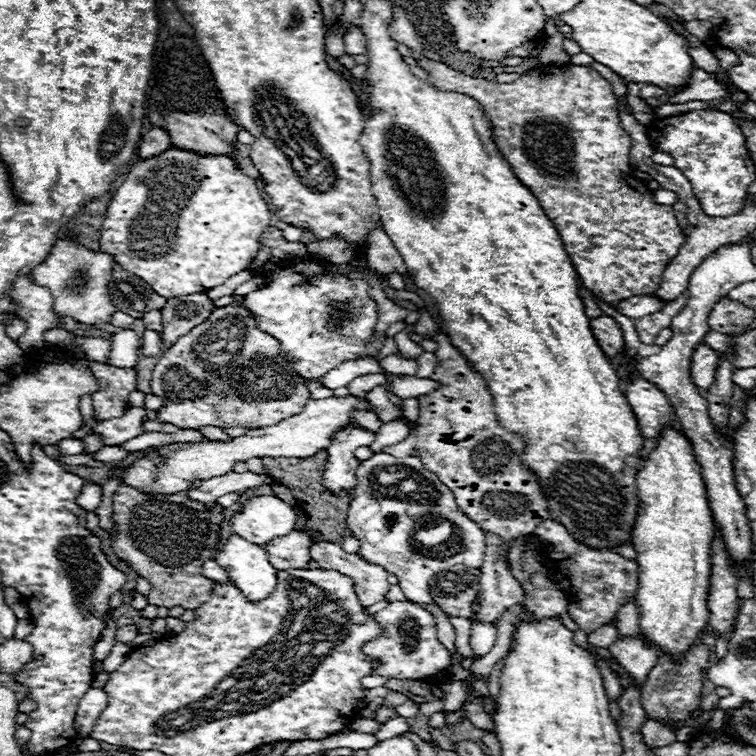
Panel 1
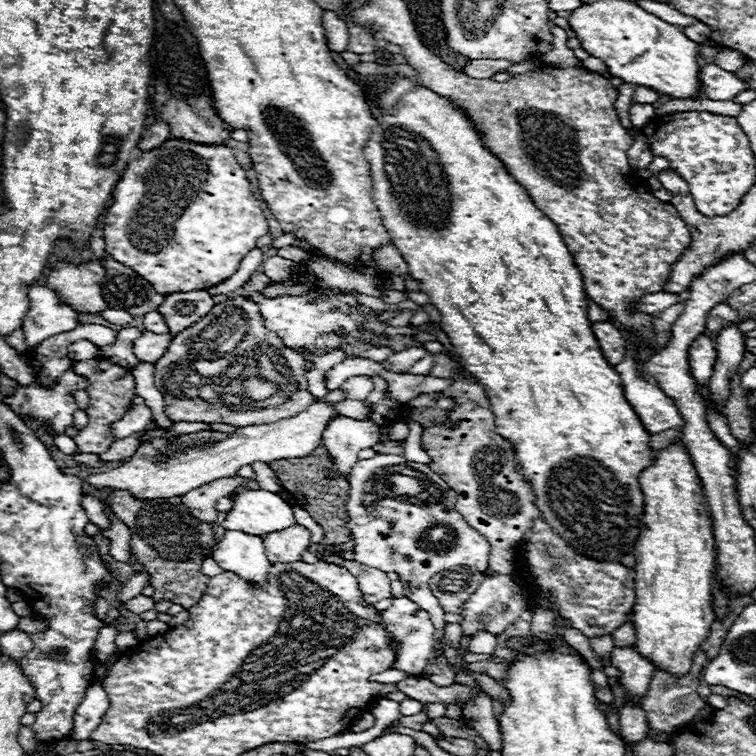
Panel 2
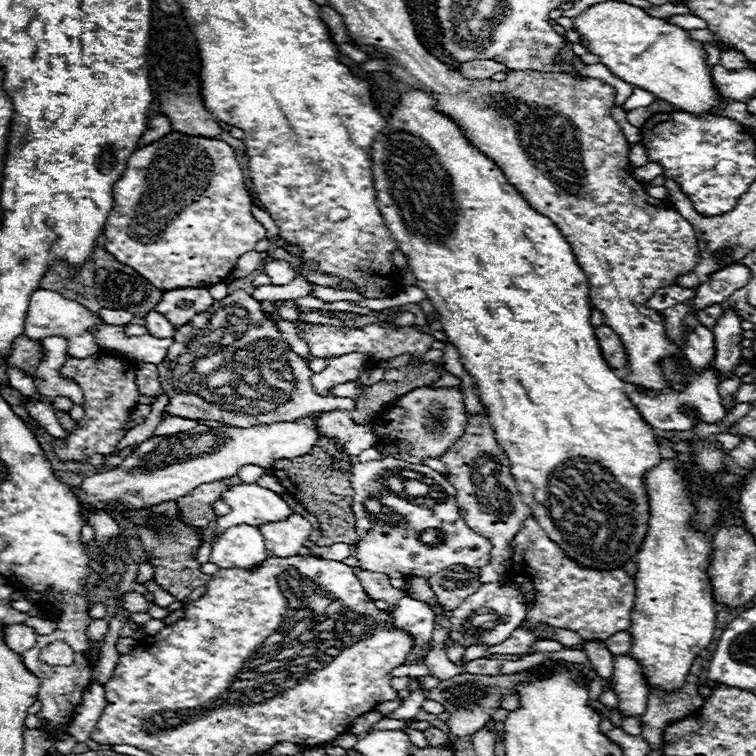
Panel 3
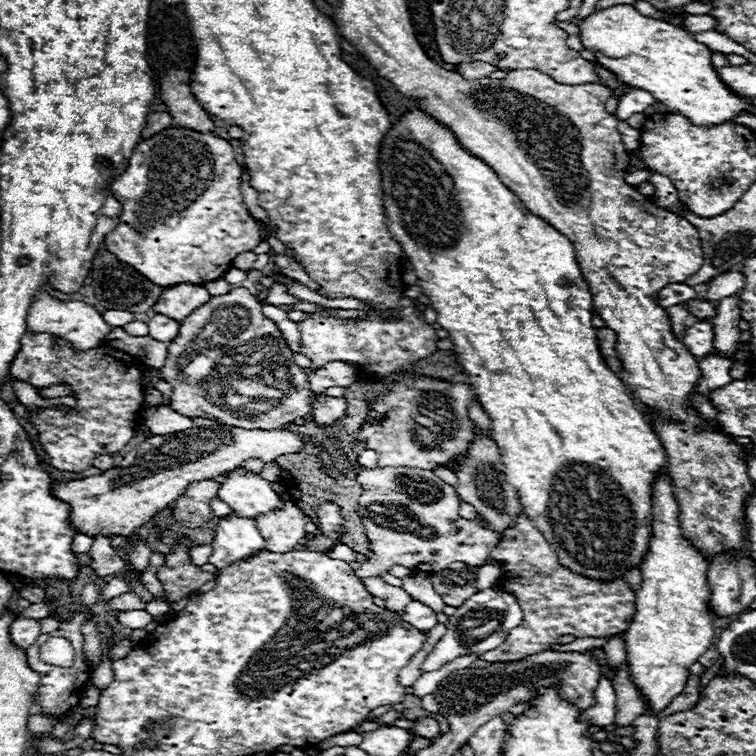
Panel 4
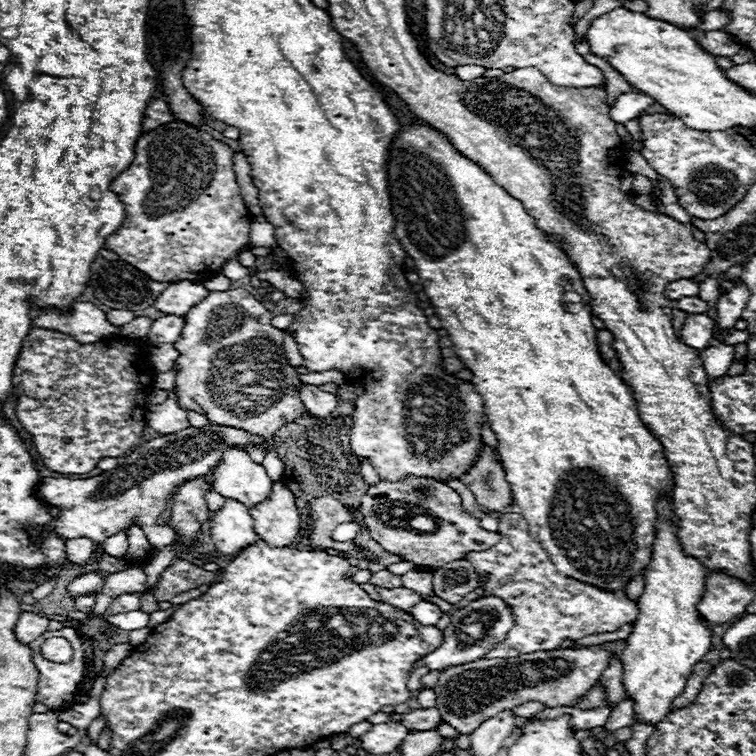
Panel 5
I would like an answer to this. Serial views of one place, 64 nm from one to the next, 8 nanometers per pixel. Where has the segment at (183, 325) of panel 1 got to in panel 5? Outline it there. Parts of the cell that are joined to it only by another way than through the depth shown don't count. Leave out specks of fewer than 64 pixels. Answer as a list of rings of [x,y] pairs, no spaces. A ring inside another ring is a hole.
[[[184,280],[184,282],[170,284],[156,298],[156,304],[152,306],[164,314],[184,316],[186,312],[190,312],[190,308],[194,308],[206,296],[208,296],[208,290],[202,284],[188,284],[188,280]]]

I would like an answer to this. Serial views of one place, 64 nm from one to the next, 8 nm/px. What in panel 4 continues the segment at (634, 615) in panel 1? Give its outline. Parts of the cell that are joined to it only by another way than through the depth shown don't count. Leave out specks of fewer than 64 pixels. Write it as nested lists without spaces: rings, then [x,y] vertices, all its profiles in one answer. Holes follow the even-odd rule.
[[[614,636],[602,648],[604,648],[606,656],[608,656],[608,664],[610,664],[608,676],[612,678],[614,672],[616,672],[616,666],[626,660],[626,640],[624,640],[624,636]]]

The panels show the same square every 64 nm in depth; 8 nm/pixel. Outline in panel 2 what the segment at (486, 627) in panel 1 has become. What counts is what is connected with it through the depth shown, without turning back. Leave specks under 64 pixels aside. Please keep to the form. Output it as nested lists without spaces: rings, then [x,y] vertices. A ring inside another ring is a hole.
[[[480,630],[472,636],[472,642],[470,642],[470,652],[474,654],[494,654],[494,648],[496,648],[498,640],[492,632],[486,632],[486,630]]]

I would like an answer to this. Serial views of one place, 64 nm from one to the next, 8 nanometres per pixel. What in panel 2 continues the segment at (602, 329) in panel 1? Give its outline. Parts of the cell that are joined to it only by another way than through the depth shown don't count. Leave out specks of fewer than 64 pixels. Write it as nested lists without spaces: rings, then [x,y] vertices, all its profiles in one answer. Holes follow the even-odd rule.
[[[608,320],[594,322],[592,330],[594,330],[594,336],[596,336],[596,340],[600,344],[600,350],[604,352],[606,360],[612,366],[620,364],[620,360],[626,354],[626,340],[624,340],[622,332],[612,322],[608,322]]]

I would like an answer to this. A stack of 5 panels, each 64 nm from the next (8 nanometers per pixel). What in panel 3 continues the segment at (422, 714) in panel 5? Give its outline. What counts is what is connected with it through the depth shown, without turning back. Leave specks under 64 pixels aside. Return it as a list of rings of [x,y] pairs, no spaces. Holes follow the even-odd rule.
[[[432,726],[430,730],[424,730],[424,734],[426,734],[430,746],[444,746],[444,744],[450,742],[448,734],[444,734],[442,730],[438,730],[438,728],[434,728],[434,726]]]

